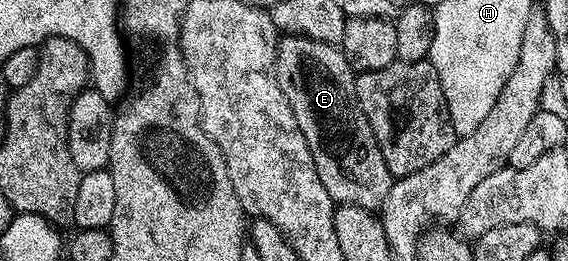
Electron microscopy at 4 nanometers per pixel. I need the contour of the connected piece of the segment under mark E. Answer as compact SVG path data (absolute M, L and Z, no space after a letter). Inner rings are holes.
M280 36L275 47L275 74L287 105L293 107L293 119L297 119L301 135L305 135L309 155L313 155L313 167L317 167L317 179L321 179L325 191L329 191L340 205L360 205L372 211L378 210L385 195L389 195L393 178L389 167L385 167L381 147L377 147L377 139L359 106L353 66L343 56L342 48L308 37Z

